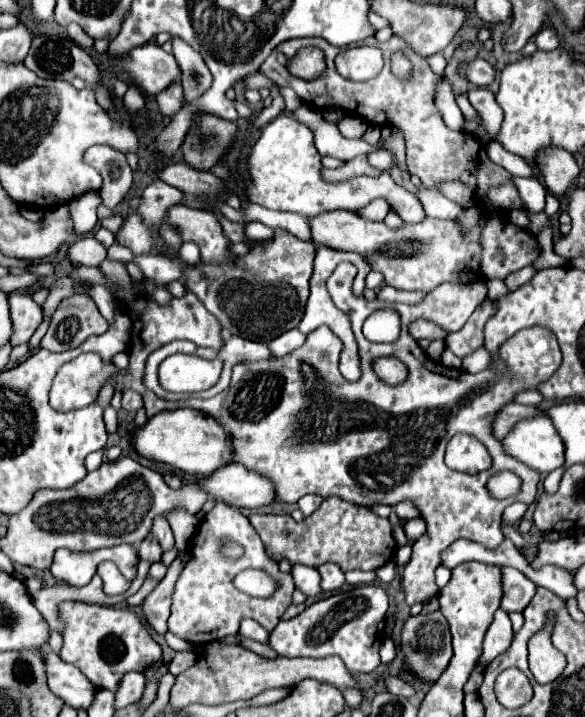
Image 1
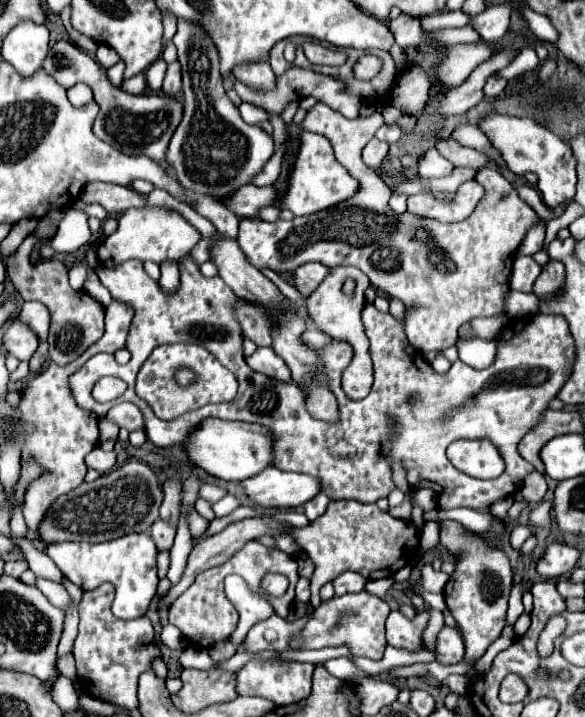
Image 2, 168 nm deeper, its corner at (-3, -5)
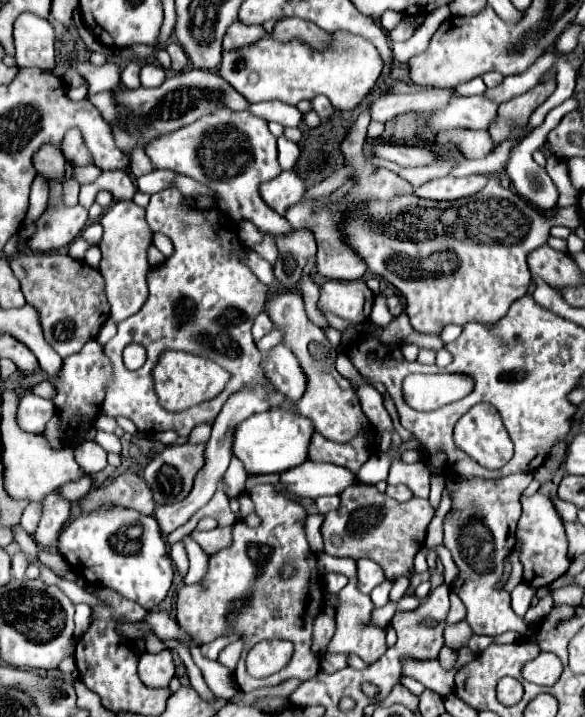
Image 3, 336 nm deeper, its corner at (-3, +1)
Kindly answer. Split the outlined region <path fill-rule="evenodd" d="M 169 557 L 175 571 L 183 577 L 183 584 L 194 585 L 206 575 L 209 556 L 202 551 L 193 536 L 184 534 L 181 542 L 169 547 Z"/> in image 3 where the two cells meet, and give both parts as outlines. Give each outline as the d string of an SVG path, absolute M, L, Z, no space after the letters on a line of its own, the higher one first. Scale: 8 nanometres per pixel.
M184 534L181 542L183 543L183 550L186 552L187 562L189 562L186 576L183 577L183 584L194 585L200 583L200 580L206 575L209 556L202 551L191 534Z
M176 542L169 547L169 557L175 568L175 571L184 577L186 576L189 562L187 562L187 556L185 550L183 550L183 543Z

